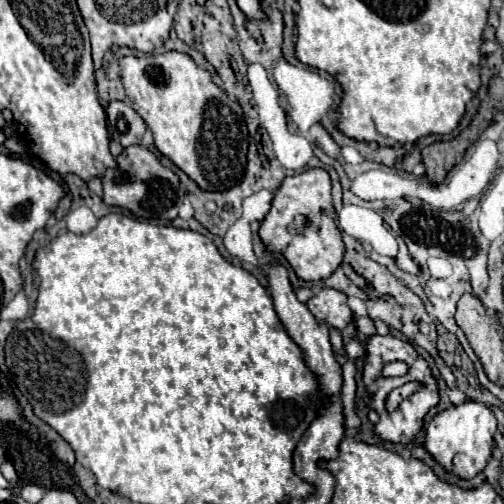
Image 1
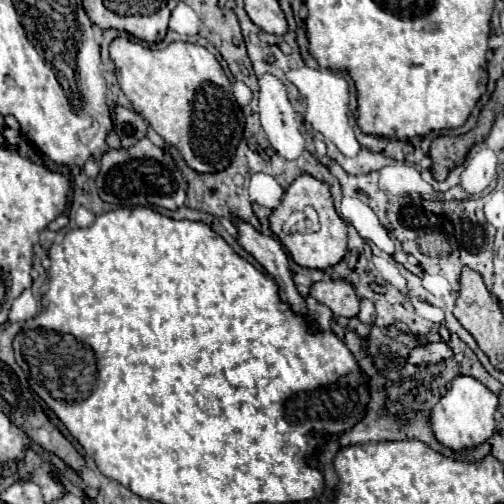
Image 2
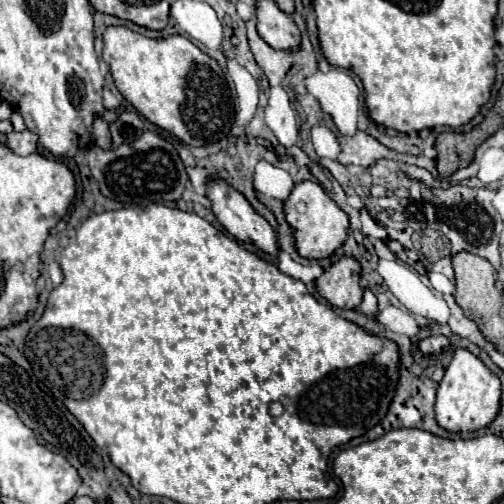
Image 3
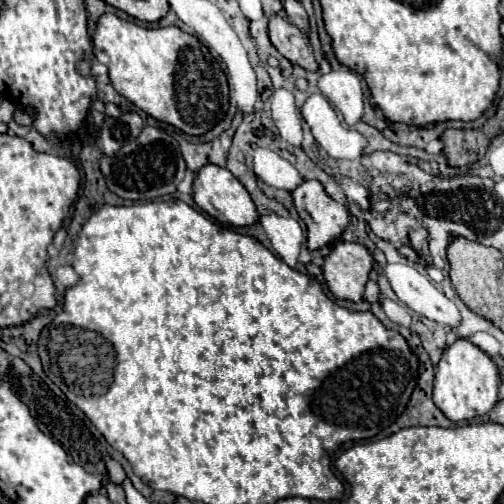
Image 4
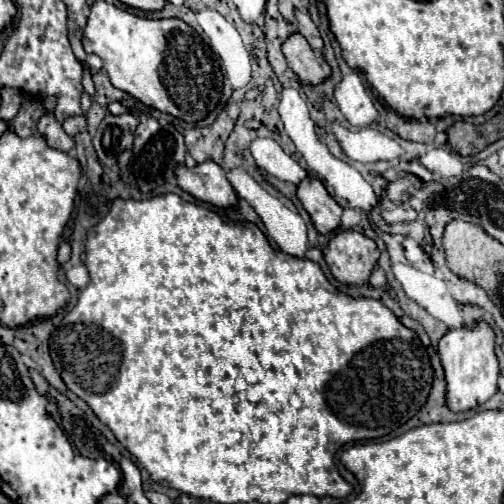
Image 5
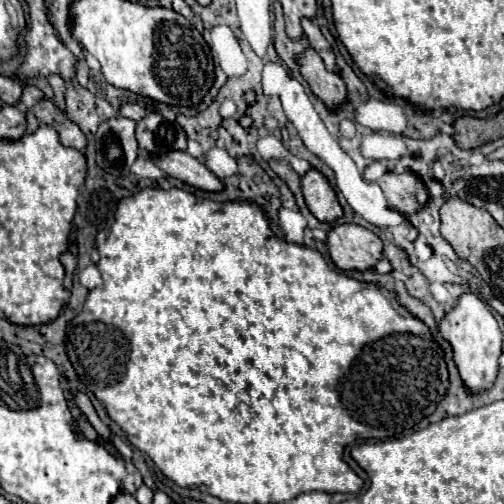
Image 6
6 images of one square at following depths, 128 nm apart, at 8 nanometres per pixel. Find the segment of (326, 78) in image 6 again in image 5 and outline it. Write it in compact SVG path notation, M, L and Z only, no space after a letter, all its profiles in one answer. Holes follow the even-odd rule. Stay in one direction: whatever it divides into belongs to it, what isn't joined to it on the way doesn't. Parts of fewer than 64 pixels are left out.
M298 32L286 38L286 42L282 44L282 52L300 80L308 84L320 84L330 76L330 66L324 62L322 52L314 52Z

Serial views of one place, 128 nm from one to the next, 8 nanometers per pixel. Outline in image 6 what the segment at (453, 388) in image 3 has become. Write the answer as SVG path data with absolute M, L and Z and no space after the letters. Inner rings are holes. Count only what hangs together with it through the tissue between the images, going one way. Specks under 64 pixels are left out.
M476 294L460 296L458 304L442 318L440 334L452 346L452 358L464 388L470 394L490 390L498 376L498 358L502 354L502 332L488 306Z

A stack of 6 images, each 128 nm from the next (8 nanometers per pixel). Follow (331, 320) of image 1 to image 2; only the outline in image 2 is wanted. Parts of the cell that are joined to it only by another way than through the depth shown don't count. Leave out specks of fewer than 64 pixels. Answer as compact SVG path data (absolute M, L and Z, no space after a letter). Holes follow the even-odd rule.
M322 280L312 284L310 296L320 304L326 304L334 316L354 318L358 314L360 300L354 294L354 288L344 280Z

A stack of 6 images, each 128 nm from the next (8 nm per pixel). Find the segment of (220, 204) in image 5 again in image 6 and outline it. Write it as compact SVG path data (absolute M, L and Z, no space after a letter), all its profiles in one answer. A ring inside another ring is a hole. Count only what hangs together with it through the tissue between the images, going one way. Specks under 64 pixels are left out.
M168 152L168 156L162 156L156 160L156 164L172 178L178 178L180 182L186 182L188 186L206 190L206 192L222 192L224 184L216 174L212 174L204 164L200 164L196 158L188 156L188 152Z

